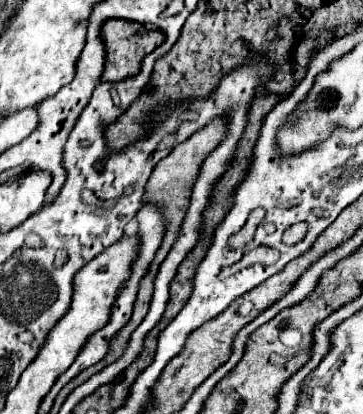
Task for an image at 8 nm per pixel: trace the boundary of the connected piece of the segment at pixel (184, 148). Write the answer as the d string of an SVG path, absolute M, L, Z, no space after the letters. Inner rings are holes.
M214 120L214 122L210 122L206 128L198 130L194 136L190 136L186 142L178 144L164 160L160 160L160 162L154 166L154 170L152 170L152 174L150 174L150 180L146 182L146 188L144 188L144 204L154 204L154 206L160 208L160 212L164 214L164 220L166 220L166 226L164 226L164 228L166 228L166 234L164 234L164 240L162 240L162 244L160 244L160 248L158 248L158 252L156 252L156 256L154 256L154 260L152 260L148 272L144 274L146 278L140 280L140 288L138 288L138 294L136 294L136 302L134 302L132 316L130 316L128 324L120 330L120 336L118 336L118 340L114 342L112 354L110 354L108 358L114 358L114 356L118 354L124 336L130 334L130 332L142 322L142 318L144 318L144 314L146 314L146 310L148 310L148 304L150 304L150 296L152 296L154 272L158 272L158 264L166 258L166 252L170 250L170 244L174 242L174 236L178 234L178 228L180 228L180 224L182 224L182 212L186 212L186 204L188 204L188 198L190 198L190 188L192 188L192 184L194 184L194 174L198 174L200 162L202 162L204 156L222 140L222 136L224 136L224 122L222 122L222 120Z

